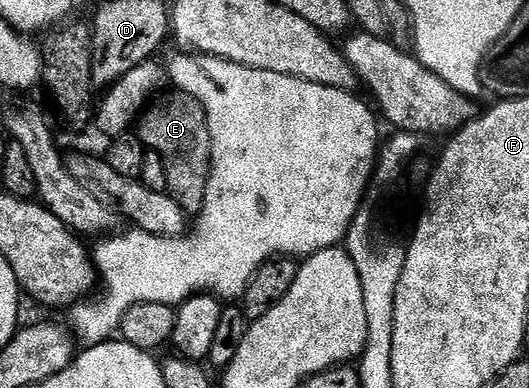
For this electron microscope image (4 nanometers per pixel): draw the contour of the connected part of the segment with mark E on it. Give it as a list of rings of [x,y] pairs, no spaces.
[[[165,91],[142,112],[135,125],[136,136],[141,138],[146,150],[159,159],[167,170],[167,192],[183,207],[187,215],[200,214],[207,199],[211,159],[211,131],[205,109],[190,93]]]

